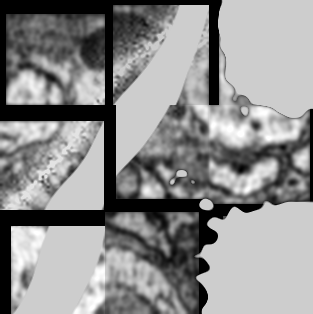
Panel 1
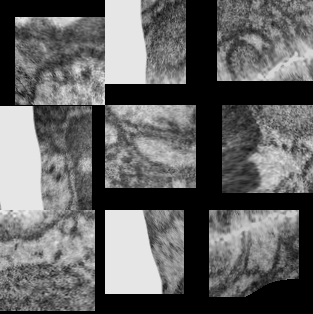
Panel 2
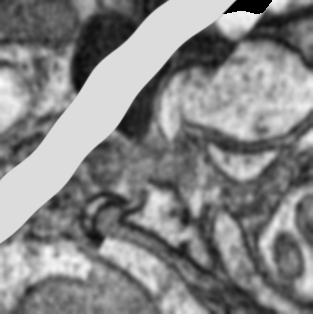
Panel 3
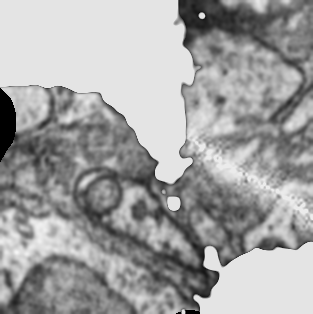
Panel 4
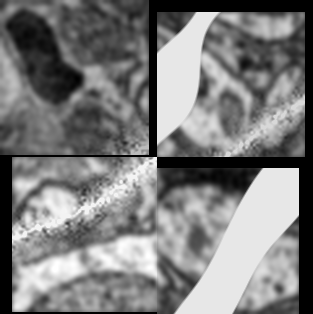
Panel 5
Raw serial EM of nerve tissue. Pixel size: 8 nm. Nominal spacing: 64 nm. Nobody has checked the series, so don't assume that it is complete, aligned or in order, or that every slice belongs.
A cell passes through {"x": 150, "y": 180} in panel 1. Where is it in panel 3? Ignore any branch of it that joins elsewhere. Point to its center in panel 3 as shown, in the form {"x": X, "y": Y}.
{"x": 163, "y": 217}

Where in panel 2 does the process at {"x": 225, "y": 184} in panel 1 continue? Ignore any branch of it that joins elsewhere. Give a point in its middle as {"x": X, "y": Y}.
{"x": 180, "y": 155}

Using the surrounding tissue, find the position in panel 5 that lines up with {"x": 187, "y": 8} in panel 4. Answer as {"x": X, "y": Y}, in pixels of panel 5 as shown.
{"x": 246, "y": 173}

